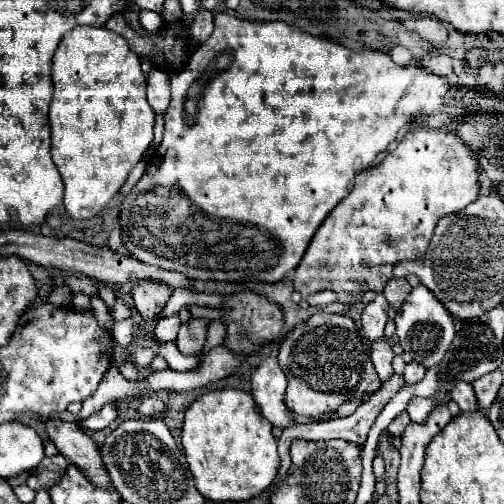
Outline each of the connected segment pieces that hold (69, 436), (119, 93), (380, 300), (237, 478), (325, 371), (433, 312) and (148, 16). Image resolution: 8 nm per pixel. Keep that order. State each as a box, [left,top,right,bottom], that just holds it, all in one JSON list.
[[45,420,111,486],[49,28,155,220],[361,294,387,342],[181,388,279,502],[279,310,381,418],[395,284,455,368],[139,10,161,32]]

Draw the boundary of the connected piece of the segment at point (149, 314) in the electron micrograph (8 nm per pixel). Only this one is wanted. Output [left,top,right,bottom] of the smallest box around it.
[131,280,171,320]

